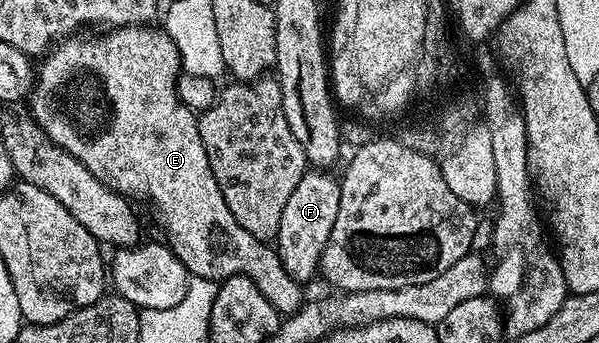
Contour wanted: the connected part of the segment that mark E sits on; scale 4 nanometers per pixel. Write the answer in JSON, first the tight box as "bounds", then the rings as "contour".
{"bounds":[27,25,307,317],"contour":[[[138,25],[135,27],[119,27],[115,33],[97,33],[94,39],[77,39],[78,37],[66,37],[56,44],[40,60],[39,66],[35,71],[36,83],[31,92],[31,98],[28,100],[27,106],[31,110],[31,118],[40,125],[43,133],[47,133],[47,137],[55,145],[59,145],[67,153],[71,153],[71,157],[78,159],[83,166],[96,179],[100,179],[101,184],[110,187],[112,191],[119,195],[128,197],[130,200],[150,199],[153,207],[157,210],[157,219],[161,222],[161,227],[165,230],[164,238],[167,240],[168,246],[179,257],[179,261],[185,263],[185,267],[189,270],[190,276],[198,275],[204,279],[212,279],[220,281],[222,279],[230,279],[236,275],[248,275],[251,281],[255,281],[255,285],[259,289],[259,293],[263,293],[263,297],[267,297],[267,301],[276,309],[278,316],[288,317],[300,311],[306,302],[307,296],[304,295],[302,284],[297,283],[287,273],[287,269],[283,269],[283,261],[277,256],[276,250],[268,242],[256,239],[251,233],[247,233],[247,229],[243,229],[243,225],[239,225],[239,221],[235,221],[235,217],[227,209],[227,201],[223,201],[223,193],[219,189],[219,181],[215,181],[215,173],[211,173],[211,165],[207,157],[207,149],[203,149],[203,141],[199,137],[199,125],[197,124],[198,116],[190,109],[177,95],[177,80],[182,74],[181,58],[175,49],[175,45],[171,41],[171,37],[165,34],[164,30],[157,29],[149,25]]]}

